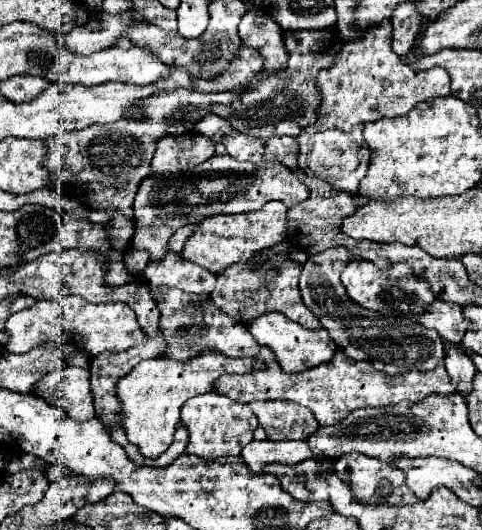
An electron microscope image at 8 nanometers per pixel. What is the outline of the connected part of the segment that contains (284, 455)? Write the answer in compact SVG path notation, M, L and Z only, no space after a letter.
M251 441L241 453L245 465L253 473L263 473L265 465L281 463L281 465L297 465L305 459L321 459L309 451L307 441Z

